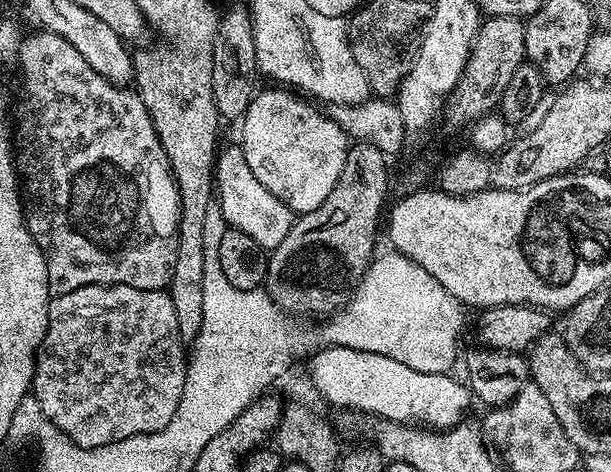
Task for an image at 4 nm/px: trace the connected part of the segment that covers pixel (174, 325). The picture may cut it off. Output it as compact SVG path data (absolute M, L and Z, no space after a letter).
M84 286L75 288L75 292L56 295L49 304L49 323L47 332L37 350L37 363L33 365L32 397L37 399L43 416L55 428L59 428L76 446L83 448L99 448L107 444L115 444L119 440L127 440L131 436L159 432L167 424L171 424L171 416L175 416L175 408L179 408L179 400L183 396L185 383L185 367L187 354L183 349L179 336L179 322L175 316L175 304L171 304L171 296L165 290L144 290L130 286Z

